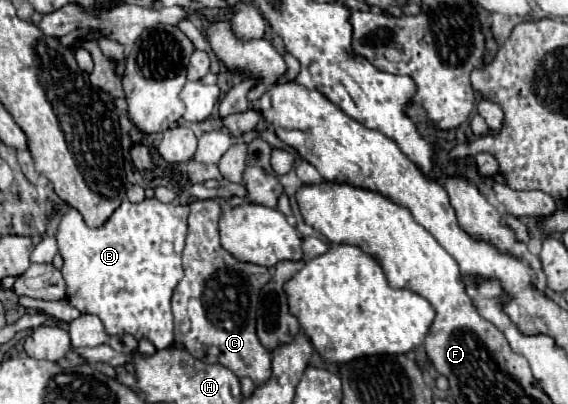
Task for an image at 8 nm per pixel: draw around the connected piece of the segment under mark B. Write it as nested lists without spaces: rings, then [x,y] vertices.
[[[155,197],[141,203],[123,201],[109,221],[99,229],[89,229],[77,209],[63,213],[55,239],[65,261],[61,271],[67,281],[67,301],[81,313],[97,315],[103,321],[107,335],[131,333],[135,339],[149,339],[155,349],[165,349],[175,343],[171,295],[183,277],[181,253],[187,235],[187,215],[189,205],[161,203]]]

